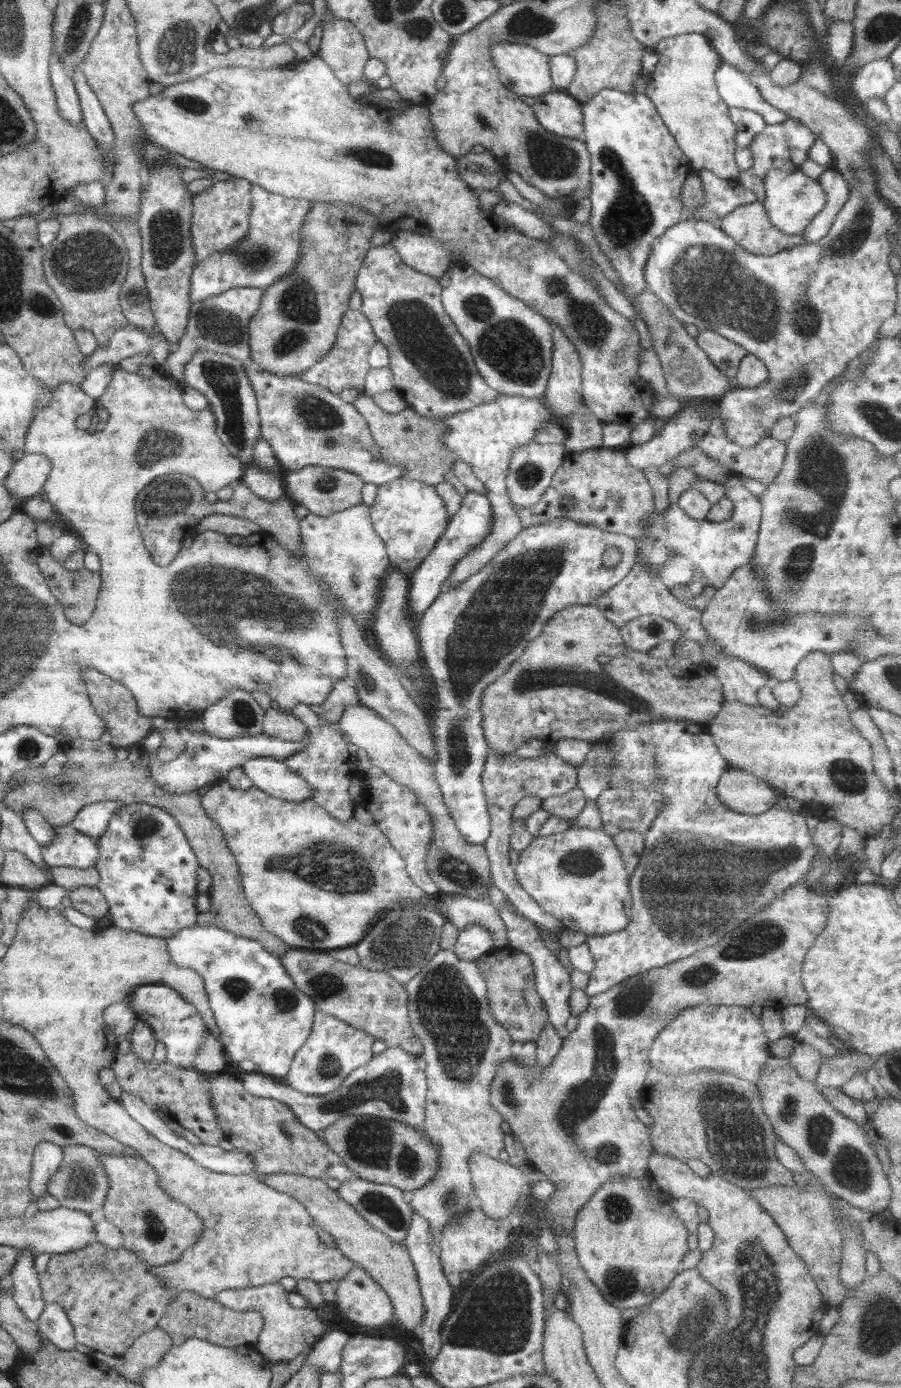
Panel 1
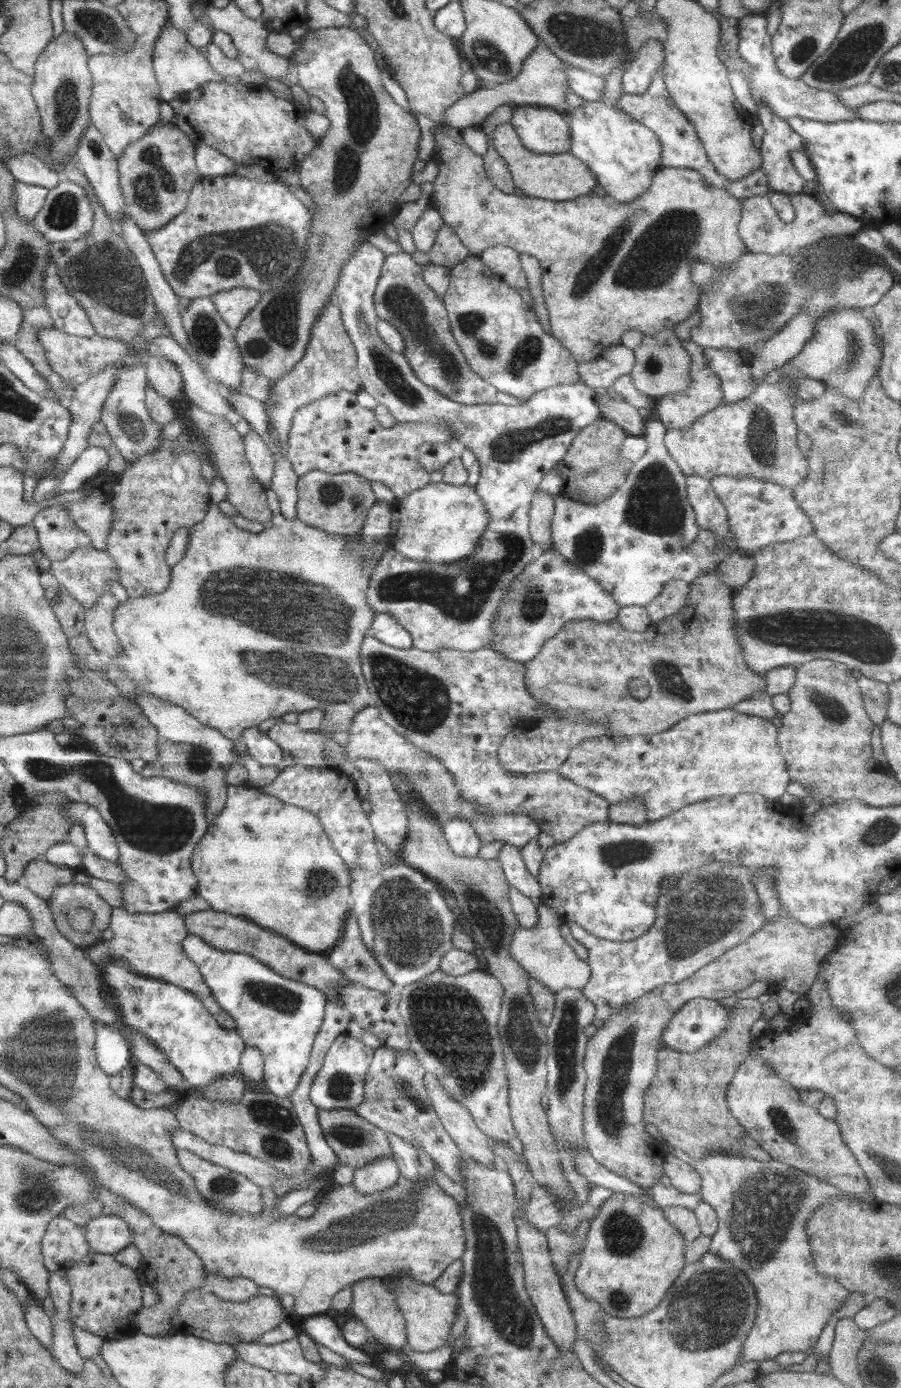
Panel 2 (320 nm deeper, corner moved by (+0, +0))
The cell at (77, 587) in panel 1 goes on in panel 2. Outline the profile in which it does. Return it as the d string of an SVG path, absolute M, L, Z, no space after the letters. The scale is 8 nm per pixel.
M109 591L97 598L97 603L86 608L83 632L88 634L92 646L104 658L118 656L122 652L122 644L114 632L114 611L119 605L118 600Z

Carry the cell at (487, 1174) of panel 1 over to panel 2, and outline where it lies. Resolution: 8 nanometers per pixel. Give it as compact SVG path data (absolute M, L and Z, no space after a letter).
M427 1073L424 1082L438 1118L463 1154L480 1164L488 1165L488 1168L494 1165L496 1158L492 1145L494 1140L487 1137L486 1133L478 1128L466 1108L442 1088L437 1076Z

